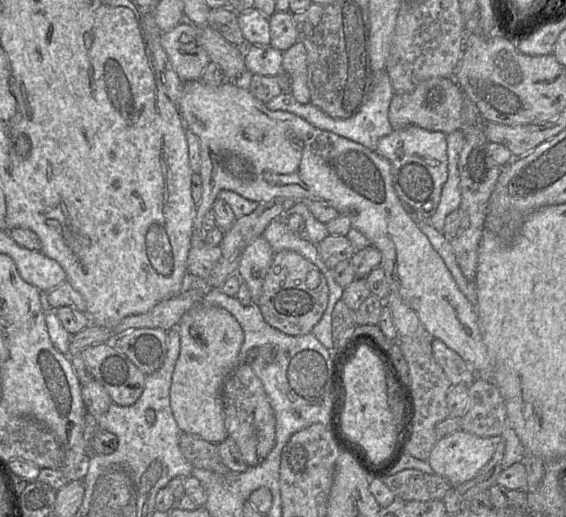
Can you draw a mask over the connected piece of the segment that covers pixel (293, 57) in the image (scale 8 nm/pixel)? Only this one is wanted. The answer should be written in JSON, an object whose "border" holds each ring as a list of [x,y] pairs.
{"border":[[[301,41],[282,54],[283,70],[290,79],[290,93],[301,104],[310,102],[307,86],[307,51]]]}

